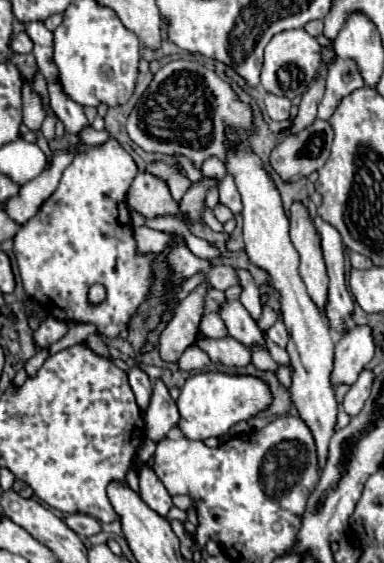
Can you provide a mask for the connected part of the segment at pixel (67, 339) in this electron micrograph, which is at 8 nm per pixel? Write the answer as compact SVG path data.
M69 322L68 329L67 334L62 339L52 344L52 346L48 346L50 354L56 354L56 352L60 352L74 344L83 343L90 334L97 332L96 327L90 323Z

